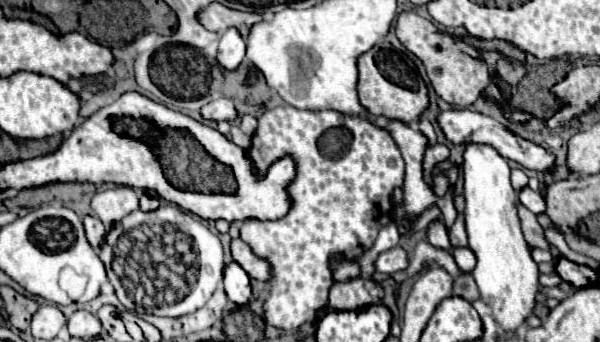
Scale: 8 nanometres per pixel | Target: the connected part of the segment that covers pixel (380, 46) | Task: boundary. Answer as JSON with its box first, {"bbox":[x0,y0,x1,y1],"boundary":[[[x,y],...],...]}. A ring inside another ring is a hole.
{"bbox":[359,41,429,123],"boundary":[[[389,41],[377,43],[373,49],[369,49],[359,59],[359,101],[361,105],[375,117],[385,117],[389,121],[401,121],[401,123],[417,123],[421,119],[423,109],[429,107],[429,95],[423,79],[419,77],[415,65],[407,61]],[[391,77],[399,77],[397,81]],[[399,83],[411,83],[411,87],[403,87]]]}

